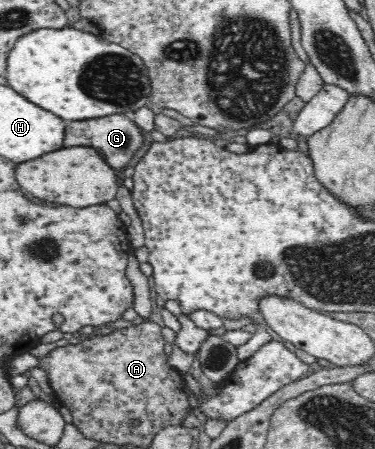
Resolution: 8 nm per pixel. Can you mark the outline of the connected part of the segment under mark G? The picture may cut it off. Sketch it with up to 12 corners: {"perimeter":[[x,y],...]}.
{"perimeter":[[125,115],[70,122],[64,146],[92,146],[119,172],[142,135]]}

